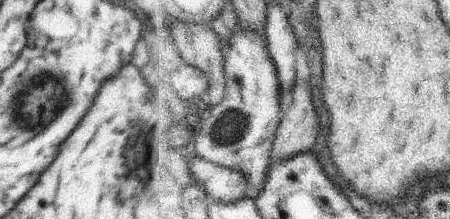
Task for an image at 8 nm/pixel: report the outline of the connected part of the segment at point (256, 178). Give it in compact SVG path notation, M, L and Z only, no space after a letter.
M239 26L239 30L236 34L234 34L234 36L232 37L232 42L229 44L229 47L223 51L223 53L225 54L225 60L224 60L224 66L225 66L225 71L226 71L226 82L227 82L227 97L217 106L214 107L211 112L209 112L206 116L204 116L203 120L205 122L204 125L201 126L201 129L199 130L199 134L198 134L198 143L197 143L197 152L199 154L199 156L202 156L204 159L208 160L208 161L212 161L213 163L219 164L222 167L228 167L228 168L233 168L235 171L244 171L247 176L249 177L249 184L250 185L255 185L257 187L257 190L259 191L258 193L258 197L254 200L258 200L260 194L262 194L263 190L266 188L267 186L267 182L269 181L269 176L271 175L271 170L273 168L272 164L273 164L273 152L274 152L274 147L275 147L275 142L277 139L277 134L279 133L282 121L283 121L283 84L279 75L279 70L278 70L278 65L275 63L275 59L273 58L273 54L271 53L271 50L269 49L269 36L267 35L267 31L253 31L253 30L246 30L246 29L242 29L242 26Z

